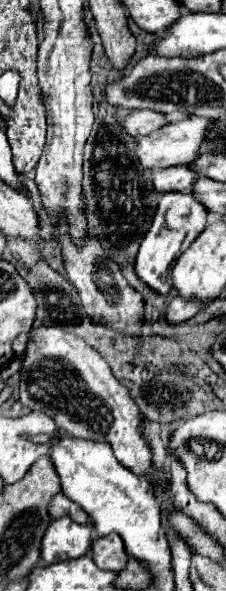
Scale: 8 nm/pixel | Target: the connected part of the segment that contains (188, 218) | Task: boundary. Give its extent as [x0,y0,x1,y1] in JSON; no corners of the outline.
[134,192,206,296]

